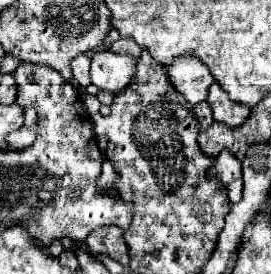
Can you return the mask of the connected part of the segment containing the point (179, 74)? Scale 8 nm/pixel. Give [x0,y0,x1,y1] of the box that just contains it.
[166,57,214,105]

